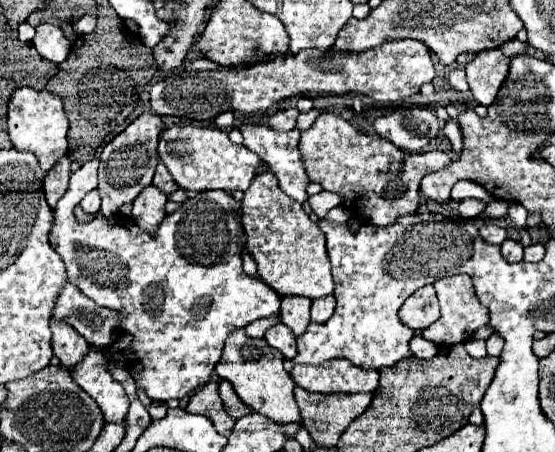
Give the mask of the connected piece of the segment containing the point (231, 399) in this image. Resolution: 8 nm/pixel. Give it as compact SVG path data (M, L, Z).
M220 381L220 387L218 387L218 393L220 393L220 399L224 403L224 409L226 413L232 417L232 419L240 419L244 415L250 413L250 409L246 409L246 405L238 399L238 395L234 393L232 385L228 381Z

